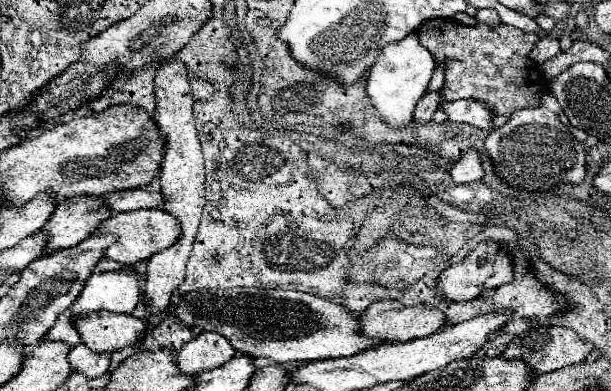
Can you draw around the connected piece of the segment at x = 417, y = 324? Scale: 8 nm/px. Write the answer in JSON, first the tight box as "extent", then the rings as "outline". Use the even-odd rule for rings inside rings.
{"extent":[358,299,444,343],"outline":[[[392,299],[372,303],[362,315],[358,315],[358,321],[360,321],[360,335],[366,335],[368,339],[388,341],[388,343],[396,343],[396,341],[406,343],[418,337],[432,335],[444,327],[444,315],[440,311],[432,311],[426,307],[404,307],[402,303]]]}

